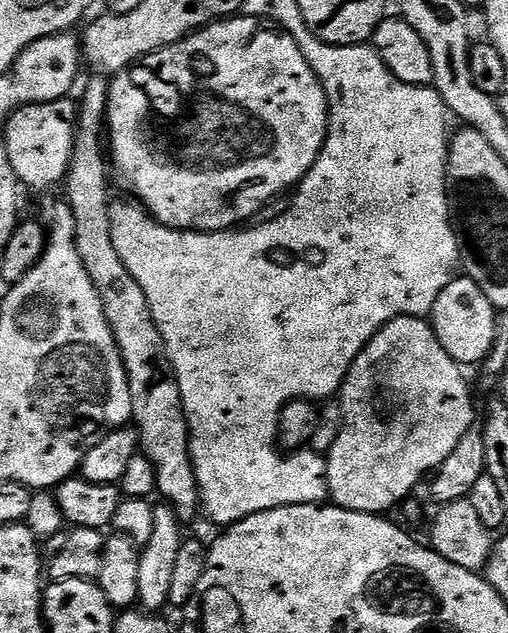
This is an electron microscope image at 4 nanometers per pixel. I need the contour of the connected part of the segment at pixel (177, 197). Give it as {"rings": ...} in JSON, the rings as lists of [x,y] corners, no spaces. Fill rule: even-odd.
{"rings":[[[231,16],[225,20],[219,20],[210,23],[208,26],[202,27],[200,30],[195,30],[193,34],[187,34],[182,41],[166,46],[162,50],[152,52],[147,58],[144,59],[144,64],[135,64],[128,70],[123,70],[120,74],[113,75],[110,83],[110,95],[108,96],[108,108],[106,109],[106,130],[108,131],[108,150],[112,155],[112,162],[118,165],[120,173],[126,177],[128,185],[134,189],[134,194],[139,203],[148,211],[151,218],[156,219],[158,222],[162,222],[166,226],[171,226],[173,230],[229,230],[231,228],[241,227],[243,224],[249,223],[253,219],[254,215],[260,212],[260,210],[269,203],[271,200],[277,199],[277,194],[282,194],[293,191],[301,182],[302,178],[312,168],[312,164],[316,164],[316,160],[320,156],[322,151],[322,145],[326,139],[326,125],[328,124],[328,116],[330,115],[330,108],[326,104],[326,93],[324,88],[320,84],[320,80],[316,76],[316,72],[312,72],[312,68],[308,64],[308,60],[304,60],[304,52],[300,52],[300,48],[296,44],[296,40],[292,35],[279,32],[277,29],[271,28],[269,25],[260,24],[259,19],[247,18],[245,16]]]}

